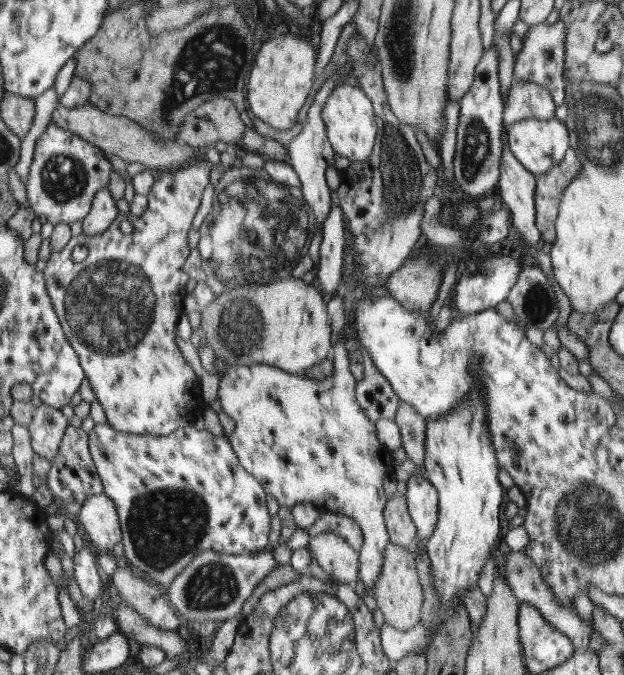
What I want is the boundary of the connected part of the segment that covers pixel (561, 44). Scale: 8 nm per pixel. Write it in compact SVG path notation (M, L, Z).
M558 20L552 24L541 22L529 25L528 33L522 40L522 50L518 52L514 63L514 76L518 82L536 82L547 87L554 96L555 105L564 104L566 84L564 84L564 66L567 60L567 24Z

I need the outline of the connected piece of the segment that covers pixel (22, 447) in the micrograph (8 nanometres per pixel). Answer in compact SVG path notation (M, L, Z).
M15 424L11 433L13 434L12 456L21 474L21 489L30 491L29 478L33 473L33 450L30 440L29 428Z

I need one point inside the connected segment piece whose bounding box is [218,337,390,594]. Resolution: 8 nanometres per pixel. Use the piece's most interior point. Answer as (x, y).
(305, 439)

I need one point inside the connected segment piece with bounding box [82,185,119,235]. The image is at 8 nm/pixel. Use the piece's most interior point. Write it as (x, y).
(104, 211)

